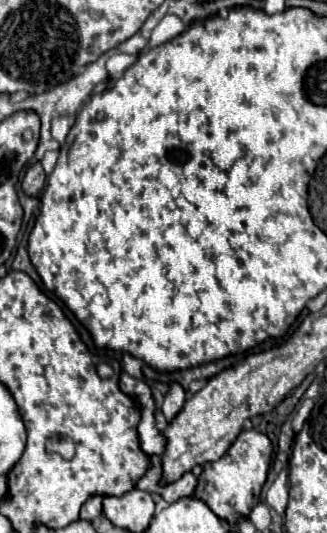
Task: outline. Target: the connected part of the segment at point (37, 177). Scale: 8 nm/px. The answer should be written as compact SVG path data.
M34 163L30 165L30 169L26 171L26 177L22 181L22 191L28 195L28 197L38 197L42 187L46 183L46 175L44 175L44 169L40 163Z

